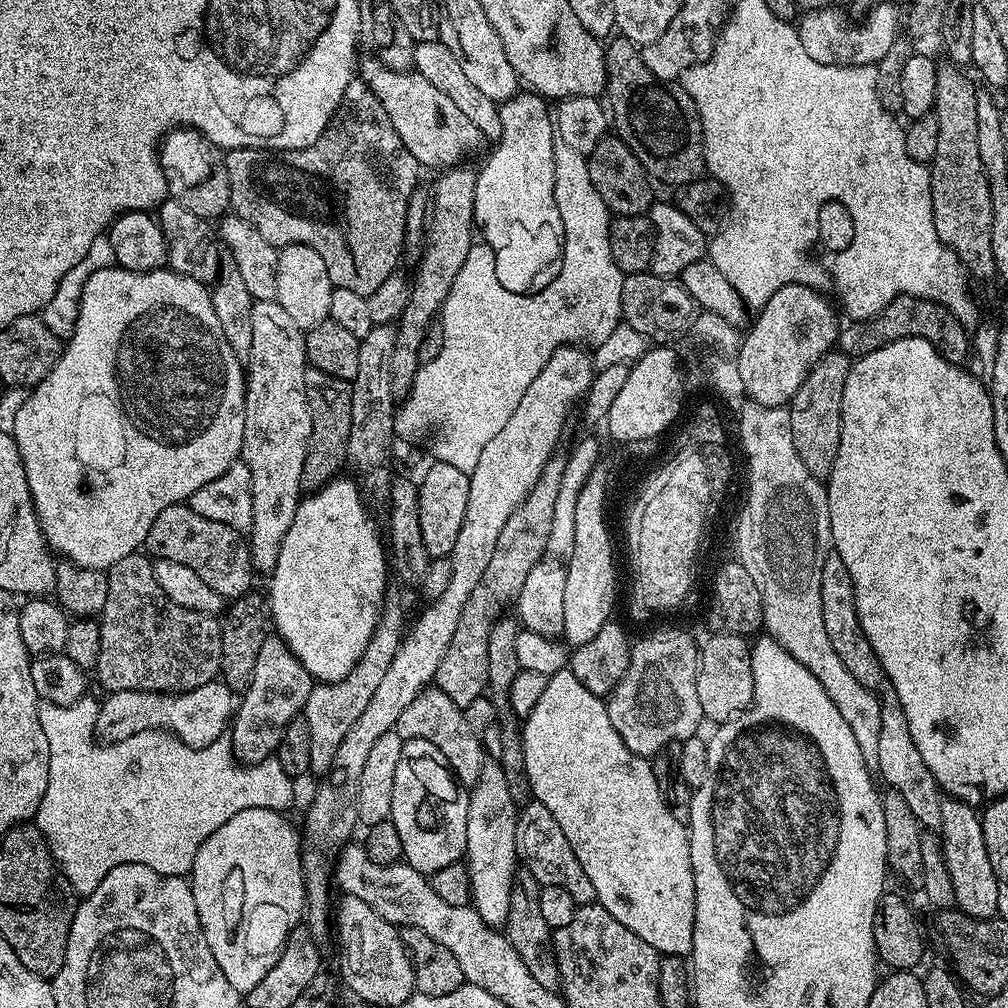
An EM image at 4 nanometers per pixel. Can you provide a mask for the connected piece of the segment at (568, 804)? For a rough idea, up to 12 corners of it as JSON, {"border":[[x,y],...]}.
{"border":[[568,666],[523,717],[531,795],[595,903],[694,938],[685,821]]}

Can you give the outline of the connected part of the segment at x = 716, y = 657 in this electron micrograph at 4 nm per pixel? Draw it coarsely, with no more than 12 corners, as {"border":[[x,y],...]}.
{"border":[[740,635],[707,644],[696,679],[704,720],[749,707],[752,649]]}

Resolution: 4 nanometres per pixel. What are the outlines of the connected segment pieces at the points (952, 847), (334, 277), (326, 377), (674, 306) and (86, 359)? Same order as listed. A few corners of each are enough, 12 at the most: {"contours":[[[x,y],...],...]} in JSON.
{"contours":[[[942,799],[940,846],[956,908],[998,913],[981,813]],[[352,79],[318,142],[230,148],[231,211],[370,297],[422,165]],[[306,370],[310,442],[302,485],[348,459],[349,381]],[[651,270],[622,282],[622,320],[645,339],[679,341],[692,298]],[[90,274],[11,432],[53,553],[107,570],[237,463],[205,285]]]}

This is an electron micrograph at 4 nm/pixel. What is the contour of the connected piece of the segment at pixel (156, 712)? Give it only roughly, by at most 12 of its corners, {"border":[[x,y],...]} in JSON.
{"border":[[109,692],[96,732],[116,744],[171,732],[209,748],[230,724],[229,693]]}

